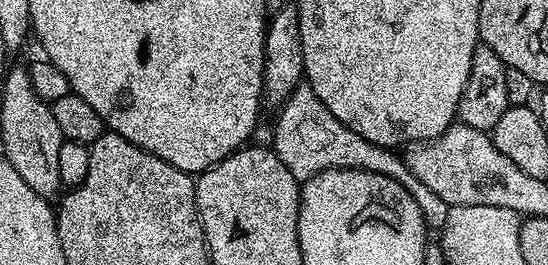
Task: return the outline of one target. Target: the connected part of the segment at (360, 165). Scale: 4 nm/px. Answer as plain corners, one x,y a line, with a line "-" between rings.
303,82
295,87
281,105
279,112
274,128
272,151
300,184
306,183
326,169
362,169
370,173
384,174
385,177
400,182
412,194
420,206
421,213
424,214
429,229
440,230
447,221
450,205
412,174
405,159
401,155
396,156
398,154
389,148
368,142
366,138
361,138
360,134
344,126
324,102
320,101
310,84

